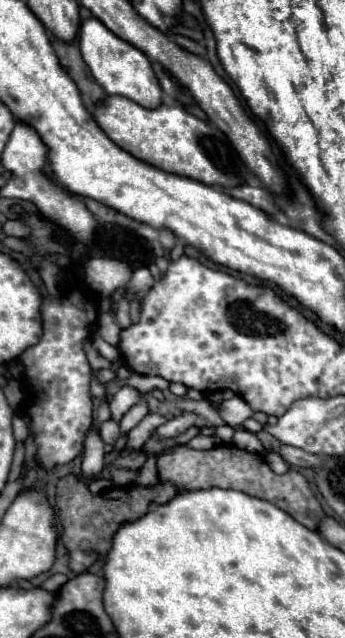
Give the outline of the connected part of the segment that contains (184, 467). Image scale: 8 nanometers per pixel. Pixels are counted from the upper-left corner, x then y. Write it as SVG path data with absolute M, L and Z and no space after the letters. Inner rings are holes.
M181 445L173 453L161 455L157 459L157 469L159 469L159 479L175 483L181 491L221 487L221 489L243 491L247 495L271 501L307 529L317 529L319 519L325 515L319 501L313 497L307 479L301 473L287 471L285 475L275 475L265 463L265 459L261 459L255 453L241 451L235 445L219 445L207 451L195 451Z

